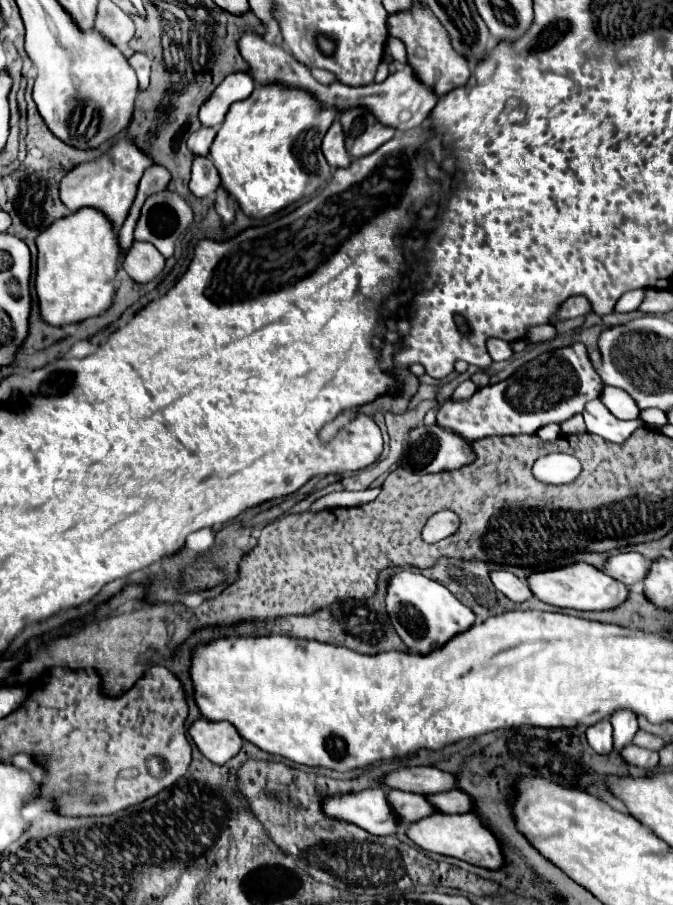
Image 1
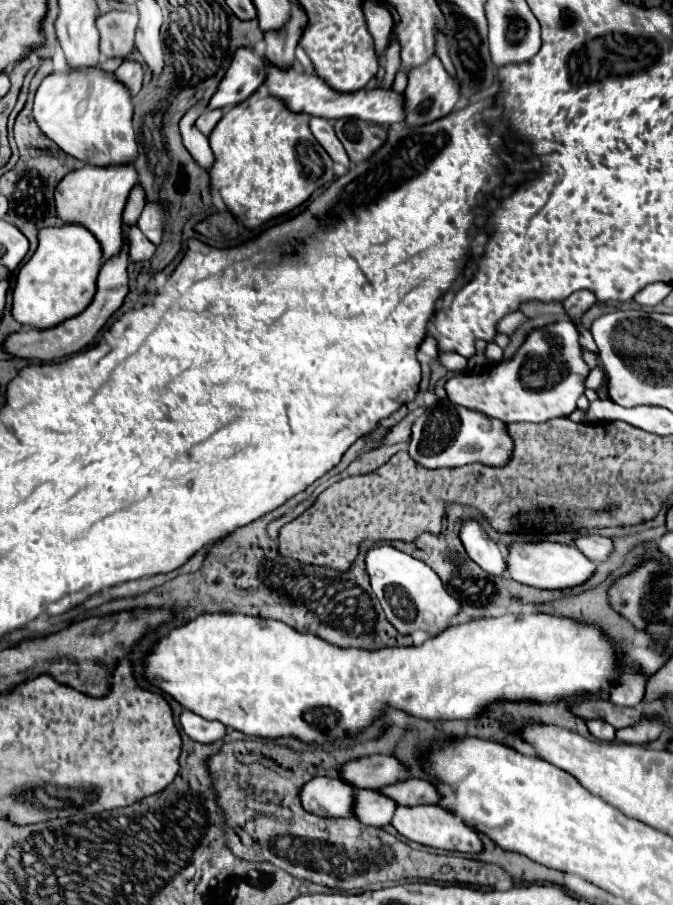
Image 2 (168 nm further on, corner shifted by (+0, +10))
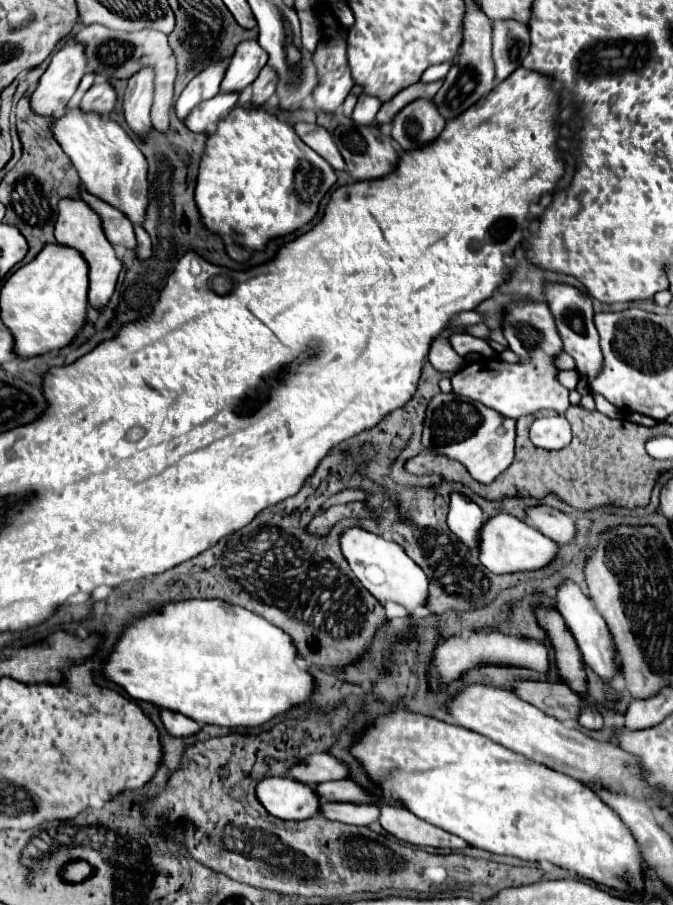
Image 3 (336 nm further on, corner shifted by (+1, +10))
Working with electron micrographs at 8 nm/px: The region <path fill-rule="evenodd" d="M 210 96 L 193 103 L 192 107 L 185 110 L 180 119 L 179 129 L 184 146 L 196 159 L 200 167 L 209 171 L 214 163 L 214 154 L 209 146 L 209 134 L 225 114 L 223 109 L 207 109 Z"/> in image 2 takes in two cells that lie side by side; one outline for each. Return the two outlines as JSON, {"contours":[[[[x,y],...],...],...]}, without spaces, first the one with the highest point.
{"contours":[[[[205,96],[201,100],[193,103],[192,107],[185,110],[184,116],[180,119],[179,129],[184,146],[196,159],[200,167],[209,171],[214,163],[214,154],[209,146],[209,137],[204,136],[195,126],[196,119],[201,116],[209,105],[210,96]]],[[[205,109],[200,117],[196,119],[195,126],[204,134],[209,137],[214,127],[218,125],[218,122],[222,119],[222,115],[225,114],[223,109]]]]}

